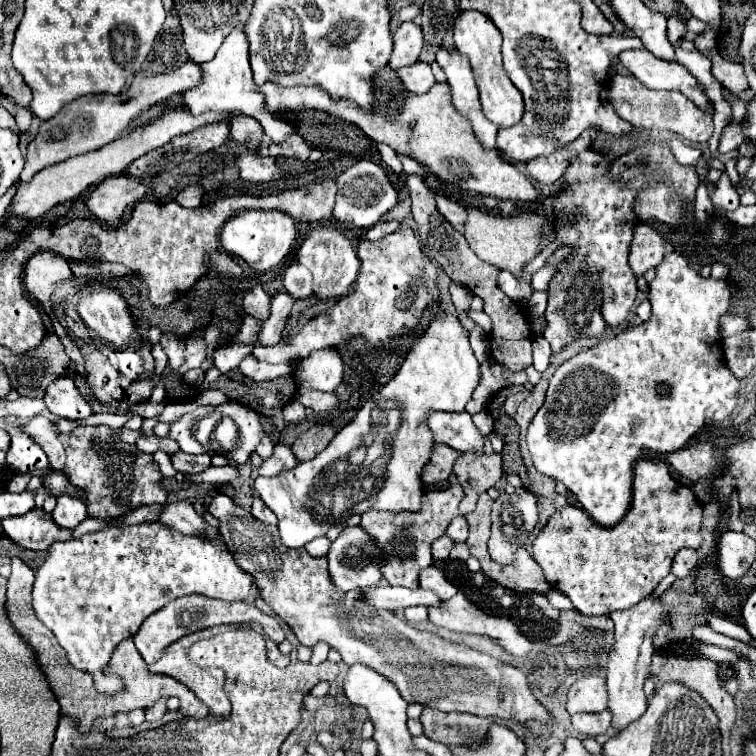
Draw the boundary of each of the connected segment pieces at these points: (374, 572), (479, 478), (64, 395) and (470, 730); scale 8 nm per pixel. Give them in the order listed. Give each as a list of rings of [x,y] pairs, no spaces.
[[[346,527],[340,537],[332,543],[330,553],[326,555],[328,559],[328,571],[334,587],[338,591],[352,591],[352,589],[368,589],[374,583],[382,579],[378,565],[380,565],[380,551],[376,551],[376,545],[368,539],[368,533],[360,531],[358,527]]]
[[[460,453],[454,475],[458,477],[458,483],[464,487],[464,499],[460,501],[460,513],[466,517],[472,513],[472,507],[476,505],[476,499],[480,493],[494,487],[502,477],[502,457],[500,453]]]
[[[64,375],[54,379],[48,387],[46,387],[46,395],[44,395],[46,407],[58,415],[58,417],[68,417],[68,419],[82,419],[92,415],[90,405],[84,401],[84,397],[80,395],[80,391],[76,389],[72,377]]]
[[[424,707],[422,717],[424,735],[444,745],[452,743],[476,743],[490,727],[490,719],[482,719],[468,713],[444,713],[432,707]]]

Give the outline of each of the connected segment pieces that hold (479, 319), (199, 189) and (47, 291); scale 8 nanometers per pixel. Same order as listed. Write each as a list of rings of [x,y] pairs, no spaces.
[[[470,311],[470,319],[472,319],[476,325],[480,325],[486,333],[492,331],[492,319],[490,319],[484,311]]]
[[[190,185],[190,187],[182,189],[182,191],[176,195],[176,201],[178,201],[182,207],[200,207],[204,193],[206,193],[206,191],[204,191],[202,185]]]
[[[50,253],[34,255],[24,269],[24,287],[36,299],[44,311],[52,311],[52,269],[50,269]]]

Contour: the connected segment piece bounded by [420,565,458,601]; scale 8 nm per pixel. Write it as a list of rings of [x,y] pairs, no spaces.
[[[432,565],[426,567],[424,571],[420,571],[420,587],[436,593],[444,601],[452,599],[458,593],[458,589],[446,581],[446,577],[440,573],[440,569],[436,569]]]

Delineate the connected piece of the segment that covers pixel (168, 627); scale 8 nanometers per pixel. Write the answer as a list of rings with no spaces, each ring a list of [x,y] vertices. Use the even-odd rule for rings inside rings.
[[[184,595],[184,597],[168,603],[160,611],[156,611],[152,617],[148,617],[142,623],[140,631],[134,635],[134,643],[136,643],[138,651],[142,653],[144,661],[150,665],[150,663],[156,663],[156,659],[160,659],[160,651],[164,647],[168,647],[168,643],[174,643],[176,639],[180,639],[188,633],[202,631],[202,629],[208,629],[208,627],[214,627],[214,625],[240,625],[240,623],[250,623],[250,621],[260,623],[264,633],[274,643],[284,641],[284,631],[282,631],[280,623],[274,617],[262,613],[258,607],[254,607],[246,601],[220,601],[220,599],[210,599],[210,597],[204,597],[204,595]]]

